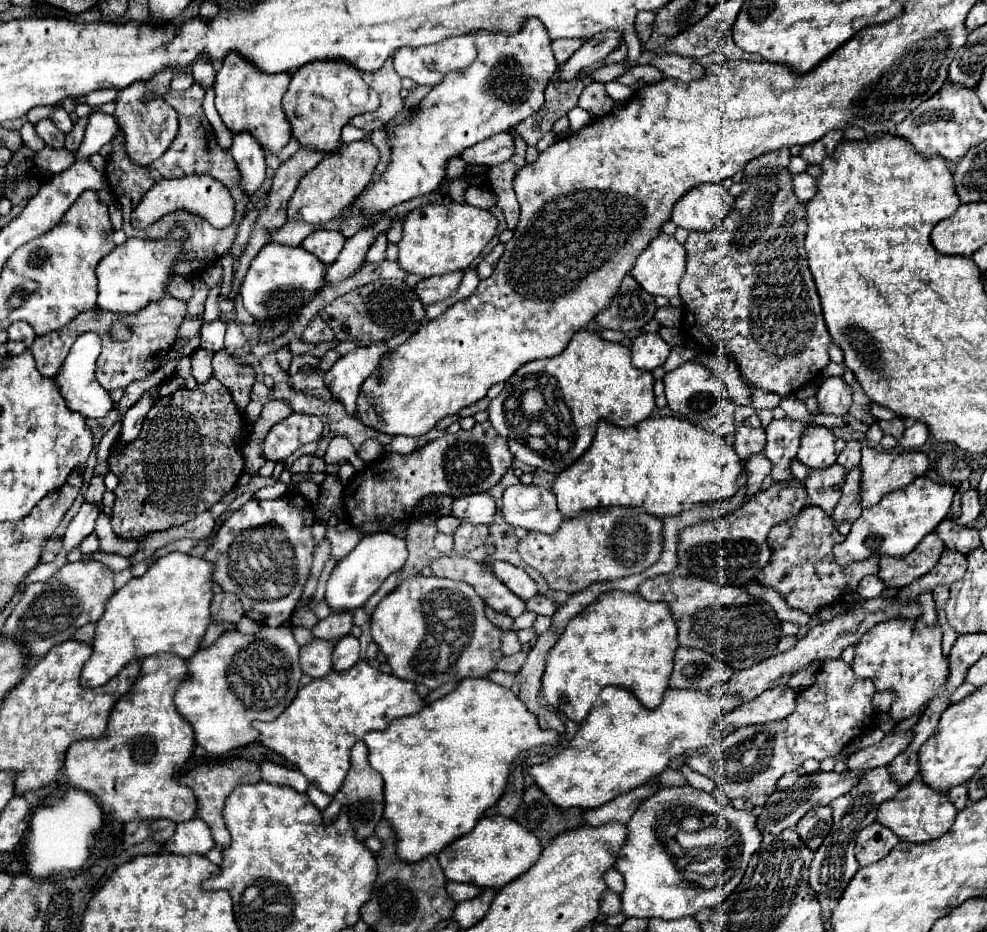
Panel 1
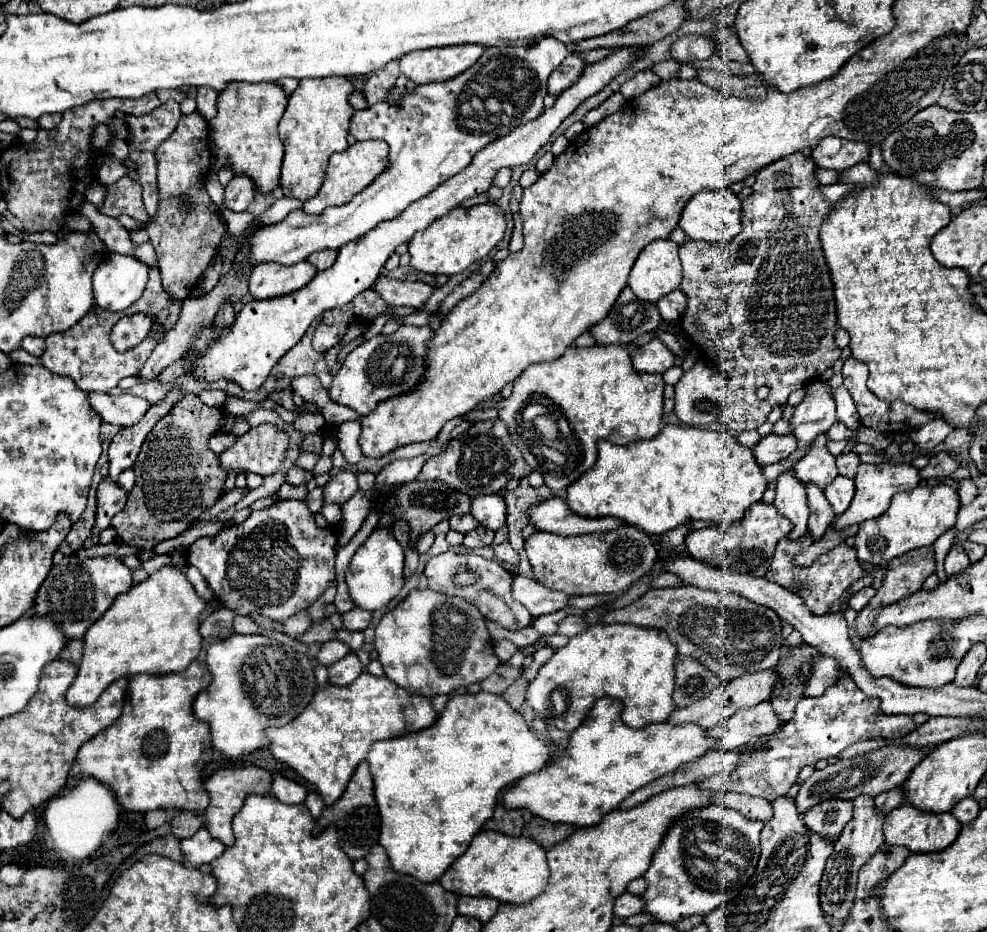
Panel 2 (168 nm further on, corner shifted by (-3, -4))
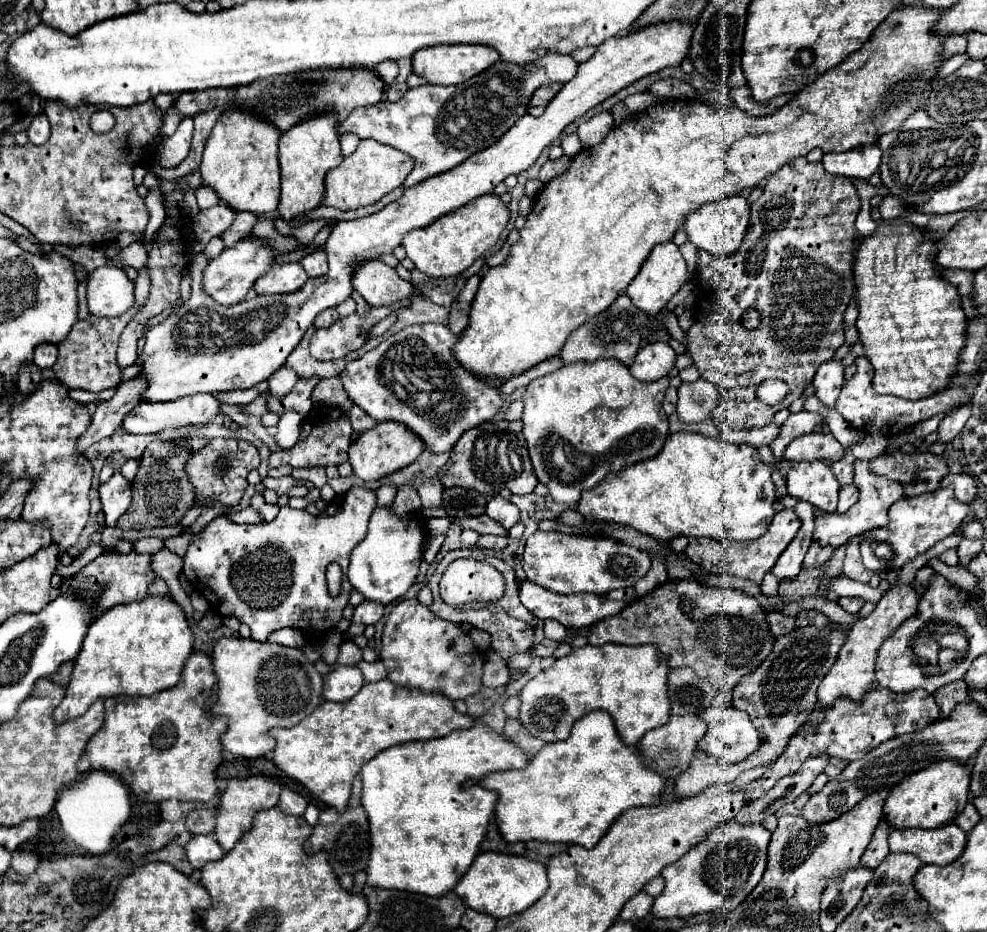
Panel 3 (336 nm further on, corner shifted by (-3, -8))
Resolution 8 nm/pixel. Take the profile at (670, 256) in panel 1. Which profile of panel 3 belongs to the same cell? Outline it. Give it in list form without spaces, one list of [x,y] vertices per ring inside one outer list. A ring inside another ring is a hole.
[[[668,241],[668,243],[660,243],[652,249],[650,257],[646,259],[646,263],[642,265],[640,273],[634,277],[634,281],[628,285],[626,295],[632,299],[632,303],[646,313],[648,317],[658,317],[660,311],[668,305],[668,301],[672,299],[672,295],[686,283],[686,263],[682,259],[680,249]]]

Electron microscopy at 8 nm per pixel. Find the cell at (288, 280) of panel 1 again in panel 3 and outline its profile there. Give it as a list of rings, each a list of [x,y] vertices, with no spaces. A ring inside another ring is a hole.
[[[298,261],[294,263],[282,263],[274,265],[274,269],[268,269],[268,273],[260,275],[254,283],[254,291],[258,295],[282,295],[282,293],[294,293],[308,281],[306,271]]]

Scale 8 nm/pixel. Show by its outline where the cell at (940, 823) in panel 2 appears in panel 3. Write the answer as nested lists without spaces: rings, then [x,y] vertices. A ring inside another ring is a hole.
[[[956,823],[938,829],[892,829],[888,843],[892,853],[912,853],[926,865],[950,865],[964,851],[966,833]]]

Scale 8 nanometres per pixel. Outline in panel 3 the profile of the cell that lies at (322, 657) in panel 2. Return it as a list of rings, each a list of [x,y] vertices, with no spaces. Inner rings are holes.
[[[344,641],[338,653],[338,665],[358,665],[362,661],[362,649],[358,649],[352,641]]]

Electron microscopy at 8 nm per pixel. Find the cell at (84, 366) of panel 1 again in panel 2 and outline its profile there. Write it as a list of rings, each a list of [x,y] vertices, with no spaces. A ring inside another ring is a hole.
[[[88,393],[88,401],[90,401],[90,407],[102,417],[102,421],[118,427],[136,425],[150,407],[146,399],[134,397],[134,395],[114,397],[108,393]]]

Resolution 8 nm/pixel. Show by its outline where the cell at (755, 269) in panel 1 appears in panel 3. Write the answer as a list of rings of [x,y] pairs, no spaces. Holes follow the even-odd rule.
[[[798,157],[766,181],[764,193],[756,203],[788,203],[788,213],[774,225],[750,225],[742,249],[730,257],[714,257],[706,251],[698,251],[698,275],[704,283],[698,287],[696,321],[686,333],[686,347],[700,375],[714,383],[720,393],[712,413],[712,421],[718,429],[722,429],[722,425],[762,427],[772,421],[776,411],[790,407],[812,383],[818,365],[828,361],[844,343],[844,311],[856,291],[852,263],[854,249],[860,245],[860,235],[854,225],[860,211],[860,199],[850,179],[834,177],[832,173],[826,173],[822,163],[810,163],[806,157]],[[752,305],[762,311],[762,325],[748,331],[740,325],[740,317]],[[766,379],[780,379],[790,387],[788,395],[778,405],[764,405],[756,397],[758,385]]]

